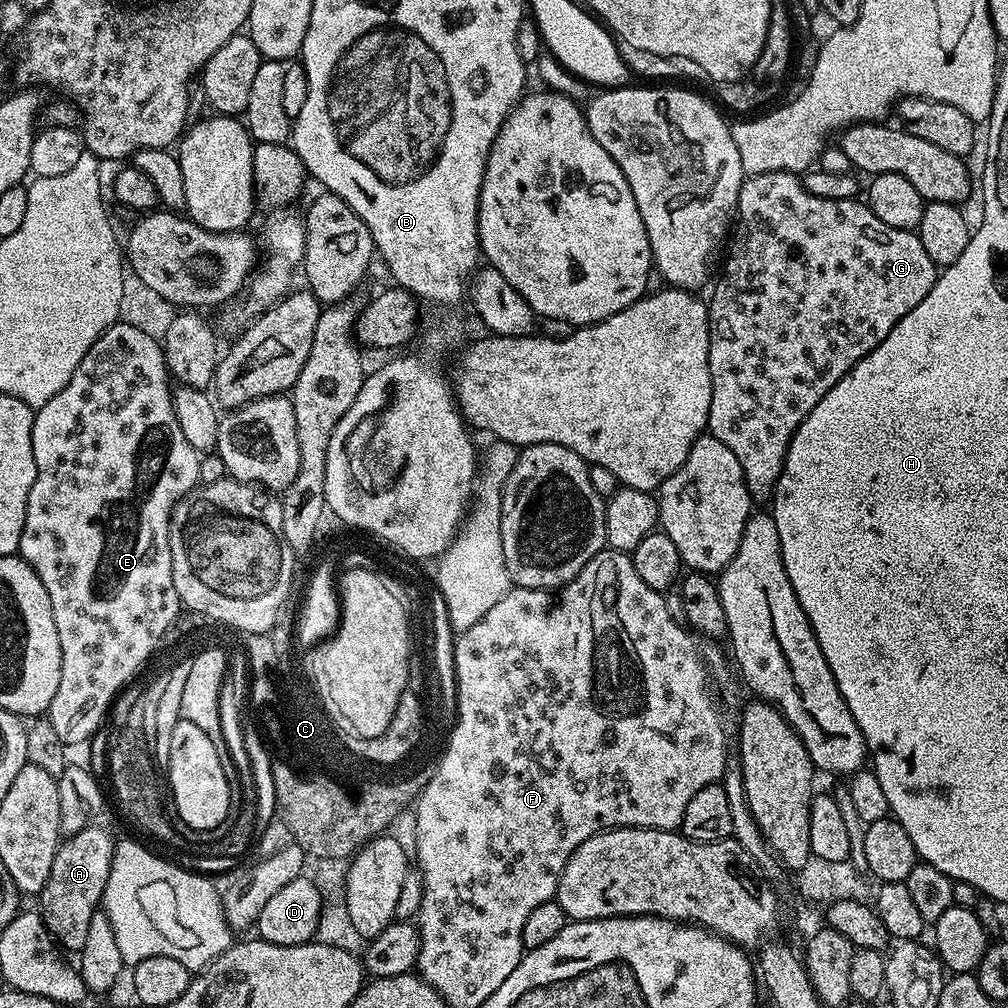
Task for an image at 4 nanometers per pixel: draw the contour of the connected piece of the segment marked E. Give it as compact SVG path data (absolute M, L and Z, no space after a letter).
M117 322L111 328L106 329L94 342L94 346L90 346L90 350L86 350L86 358L82 358L82 362L78 362L78 370L74 370L74 378L70 378L70 382L66 382L66 386L62 390L58 390L58 394L54 394L54 398L50 398L50 402L46 402L40 408L35 409L32 418L32 445L34 446L34 462L36 463L36 481L30 490L30 498L26 506L26 522L22 526L22 538L20 539L20 551L18 553L20 559L24 560L34 570L34 574L38 574L38 578L42 582L42 586L46 586L46 594L50 594L50 606L54 610L54 626L58 626L58 642L62 645L62 678L58 678L58 690L54 693L54 702L50 702L46 713L46 719L52 724L58 740L65 746L71 744L80 744L83 740L88 740L100 728L100 723L103 722L104 716L109 715L110 709L113 707L117 696L121 695L122 687L148 659L153 659L154 653L159 649L160 639L162 634L166 634L171 628L177 616L182 611L182 605L178 594L174 590L174 578L172 577L172 555L170 554L170 542L168 541L168 523L172 517L172 509L186 493L192 491L198 484L198 466L200 465L200 456L194 450L194 446L190 446L190 442L186 442L186 434L182 434L182 426L178 426L178 418L174 414L174 406L172 405L173 389L170 385L170 373L166 365L164 365L164 350L161 341L155 340L147 334L138 330L135 326L130 326Z

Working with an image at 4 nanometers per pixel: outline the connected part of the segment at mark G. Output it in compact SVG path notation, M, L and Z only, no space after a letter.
M763 172L762 174L751 174L745 179L744 185L740 187L736 211L734 213L734 235L731 237L730 243L726 248L726 256L728 252L728 261L725 262L724 273L721 274L720 281L717 282L716 289L712 292L712 300L709 299L707 301L708 345L710 346L710 382L712 383L712 397L710 398L710 414L708 415L707 431L714 438L718 438L718 442L722 442L722 446L730 446L730 451L733 452L734 458L738 458L738 462L744 471L744 480L748 484L748 493L752 495L753 501L771 501L772 494L776 490L778 478L782 474L782 466L784 465L784 459L788 453L788 447L792 441L792 436L796 433L798 425L808 417L810 410L814 410L814 406L818 406L818 402L822 402L822 398L826 398L826 394L830 389L832 389L832 387L834 387L863 356L869 356L872 351L887 338L890 334L890 330L894 330L894 326L898 326L898 322L902 318L906 318L906 314L910 314L910 310L914 310L914 306L918 306L918 302L922 302L922 298L926 298L926 294L930 294L930 290L936 281L938 266L932 261L930 254L926 254L926 250L922 250L922 242L920 241L919 235L917 235L915 231L907 232L906 230L898 230L894 226L886 226L886 222L882 222L882 218L878 218L878 214L874 214L869 210L867 203L860 201L859 204L858 201L859 199L856 198L851 200L816 198L814 194L810 194L804 189L803 179L794 172Z

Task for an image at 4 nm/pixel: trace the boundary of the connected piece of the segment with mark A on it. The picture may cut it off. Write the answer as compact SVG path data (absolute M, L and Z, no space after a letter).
M93 822L78 830L78 834L61 839L60 849L54 854L54 862L50 866L50 878L38 893L38 908L44 917L44 925L57 945L69 953L72 951L72 954L79 953L80 948L86 946L90 918L94 918L101 907L112 869L114 836L99 828L98 824Z

